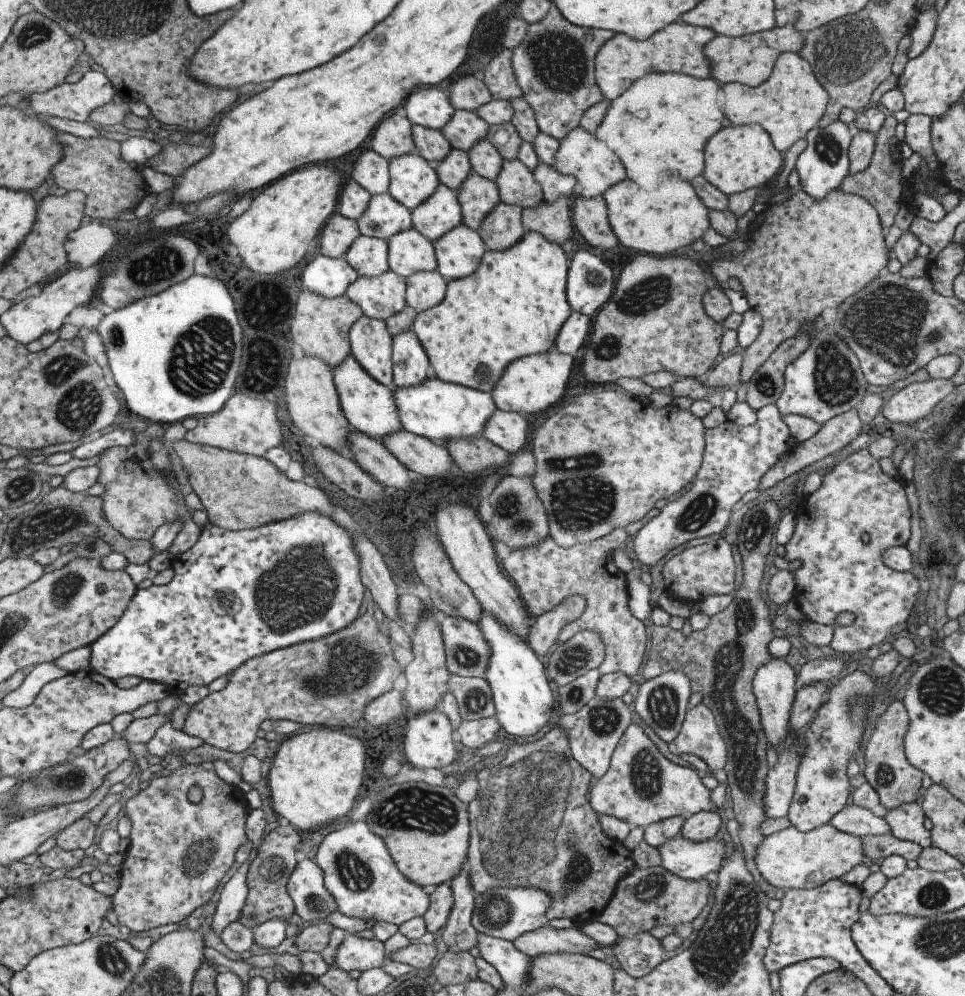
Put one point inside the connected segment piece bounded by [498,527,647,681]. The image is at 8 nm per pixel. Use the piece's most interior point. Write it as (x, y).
(543, 574)

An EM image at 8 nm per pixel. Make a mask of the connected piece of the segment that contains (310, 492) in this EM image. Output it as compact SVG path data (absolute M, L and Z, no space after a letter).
M185 439L171 444L185 470L192 491L203 505L209 525L228 531L254 529L301 513L317 513L334 522L331 500L313 484L285 477L264 456L231 452L221 447L196 445Z

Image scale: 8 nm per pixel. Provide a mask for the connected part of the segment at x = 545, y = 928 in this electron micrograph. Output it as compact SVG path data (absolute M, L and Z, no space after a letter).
M548 924L536 928L512 940L514 947L528 956L562 952L567 954L586 954L600 949L598 944L579 929L554 929Z

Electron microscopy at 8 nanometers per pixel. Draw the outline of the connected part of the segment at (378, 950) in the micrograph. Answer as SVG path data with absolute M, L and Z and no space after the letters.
M355 933L346 934L336 948L335 962L342 971L377 968L385 961L383 943L377 939L365 939Z

